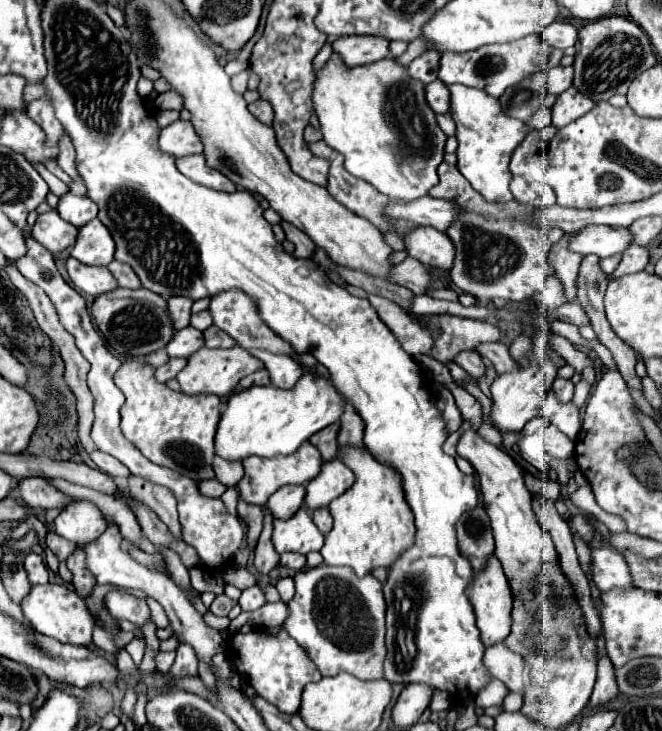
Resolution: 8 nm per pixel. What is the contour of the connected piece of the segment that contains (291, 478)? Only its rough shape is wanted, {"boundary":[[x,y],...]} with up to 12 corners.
{"boundary":[[305,442],[289,456],[243,460],[239,498],[265,506],[287,484],[307,484],[321,470]]}

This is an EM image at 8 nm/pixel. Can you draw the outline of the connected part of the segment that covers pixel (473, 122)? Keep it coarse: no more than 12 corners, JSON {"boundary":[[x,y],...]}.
{"boundary":[[451,90],[457,168],[489,202],[509,202],[513,150],[529,126],[497,98]]}

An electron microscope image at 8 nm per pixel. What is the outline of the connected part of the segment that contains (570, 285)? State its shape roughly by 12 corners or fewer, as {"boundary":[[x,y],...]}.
{"boundary":[[569,238],[553,244],[549,264],[565,288],[569,302],[575,300],[575,280],[581,254],[569,250]]}

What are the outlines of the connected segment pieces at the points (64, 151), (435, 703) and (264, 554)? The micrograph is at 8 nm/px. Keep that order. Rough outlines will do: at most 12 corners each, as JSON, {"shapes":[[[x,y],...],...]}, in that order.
{"shapes":[[[63,132],[61,154],[57,164],[73,176],[81,180],[75,170],[75,150],[69,134]],[[441,690],[433,692],[431,710],[441,712],[451,708],[449,694]],[[267,508],[255,548],[255,570],[267,576],[279,554],[271,544],[273,516]]]}

